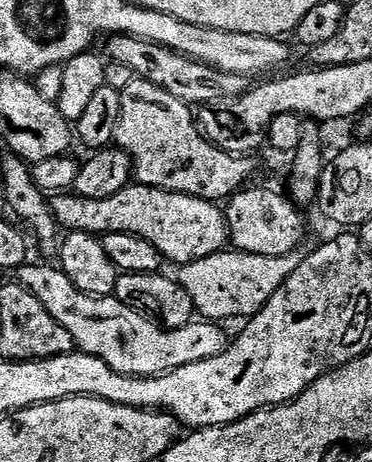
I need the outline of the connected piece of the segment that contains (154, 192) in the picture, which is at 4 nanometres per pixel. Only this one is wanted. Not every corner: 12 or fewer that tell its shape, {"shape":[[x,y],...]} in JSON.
{"shape":[[131,185],[50,199],[63,232],[135,235],[175,265],[232,239],[217,202]]}

